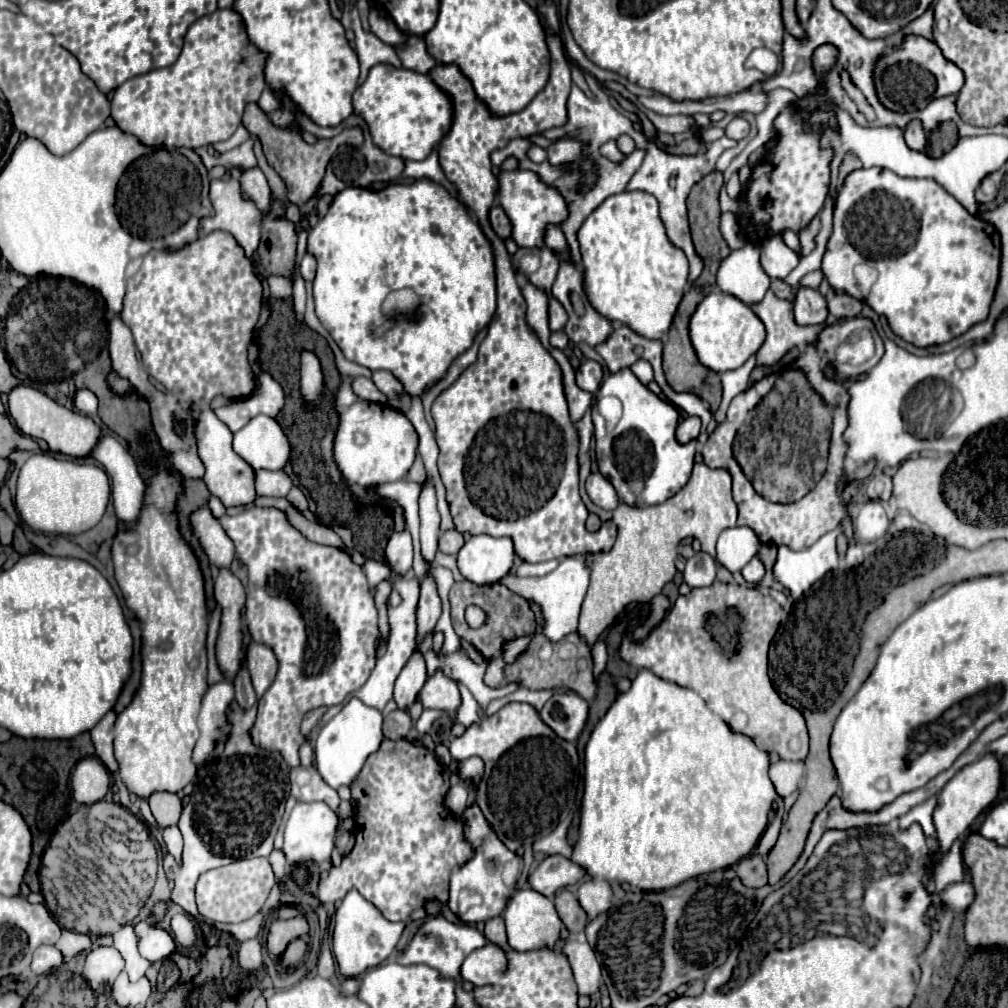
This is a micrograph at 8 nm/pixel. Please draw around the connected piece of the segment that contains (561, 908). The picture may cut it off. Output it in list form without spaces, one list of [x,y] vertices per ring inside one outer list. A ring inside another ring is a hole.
[[[566,888],[558,890],[556,896],[554,896],[554,904],[556,904],[558,916],[562,918],[562,922],[566,924],[566,928],[572,934],[578,934],[578,932],[582,932],[586,928],[586,924],[588,924],[586,912],[582,910],[578,898],[570,890],[566,890]]]

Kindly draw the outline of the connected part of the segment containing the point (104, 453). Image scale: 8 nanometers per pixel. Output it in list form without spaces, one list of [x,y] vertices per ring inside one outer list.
[[[104,432],[98,444],[88,454],[96,462],[100,462],[112,482],[112,498],[116,516],[128,524],[132,524],[142,508],[144,498],[144,482],[138,474],[138,466],[128,448]]]

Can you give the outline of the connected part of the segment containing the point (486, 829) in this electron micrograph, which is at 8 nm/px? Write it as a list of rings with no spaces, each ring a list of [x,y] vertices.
[[[472,804],[468,806],[462,814],[462,826],[464,826],[464,838],[466,842],[472,846],[472,852],[474,856],[464,862],[462,866],[456,866],[454,872],[452,872],[452,880],[450,880],[450,900],[448,900],[448,908],[452,912],[456,912],[456,900],[458,900],[458,892],[462,888],[470,888],[470,890],[476,890],[484,896],[484,902],[482,902],[482,914],[480,910],[476,908],[472,912],[472,916],[468,920],[464,920],[466,924],[478,924],[478,922],[486,922],[494,916],[502,916],[504,910],[506,910],[506,904],[510,900],[510,896],[514,894],[516,890],[516,882],[522,874],[522,868],[524,868],[524,860],[522,856],[518,856],[516,852],[508,850],[504,846],[504,842],[496,836],[492,824],[484,818],[482,810],[478,808],[478,804]]]

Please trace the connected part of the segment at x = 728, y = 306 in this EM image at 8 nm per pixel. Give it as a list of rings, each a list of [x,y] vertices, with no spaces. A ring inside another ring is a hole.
[[[720,290],[710,292],[698,304],[690,320],[690,340],[692,340],[694,352],[700,364],[716,374],[740,368],[752,354],[758,352],[764,338],[766,338],[764,324],[760,324],[760,318],[750,310],[750,306]]]

